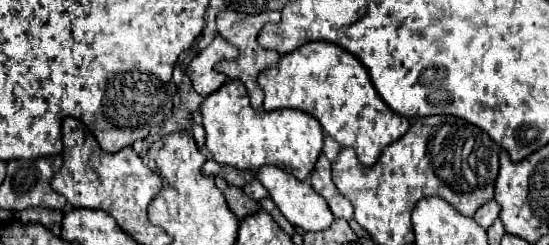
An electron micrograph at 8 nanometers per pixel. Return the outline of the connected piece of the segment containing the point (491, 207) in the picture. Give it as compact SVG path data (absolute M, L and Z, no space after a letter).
M490 200L490 202L486 202L484 206L480 206L480 210L476 210L474 220L476 220L482 228L490 228L492 222L498 218L498 214L500 214L500 206L498 206L494 200Z

